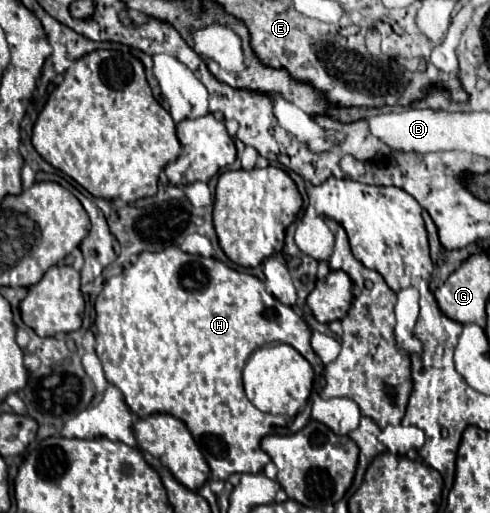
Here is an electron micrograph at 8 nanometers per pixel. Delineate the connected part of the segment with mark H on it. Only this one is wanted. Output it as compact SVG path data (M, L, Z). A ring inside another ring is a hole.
M169 246L161 252L141 252L135 264L103 284L95 300L95 312L95 350L103 364L105 378L121 390L125 404L139 418L169 412L183 420L207 456L205 460L215 480L227 480L235 472L261 472L269 462L269 456L259 446L261 438L267 434L295 434L309 422L309 408L291 420L289 416L273 416L257 410L245 396L241 380L243 366L247 358L265 344L283 342L293 346L311 364L321 362L309 344L311 330L303 318L299 318L291 306L267 294L265 284L253 274L237 272L215 258L187 254L178 246Z

